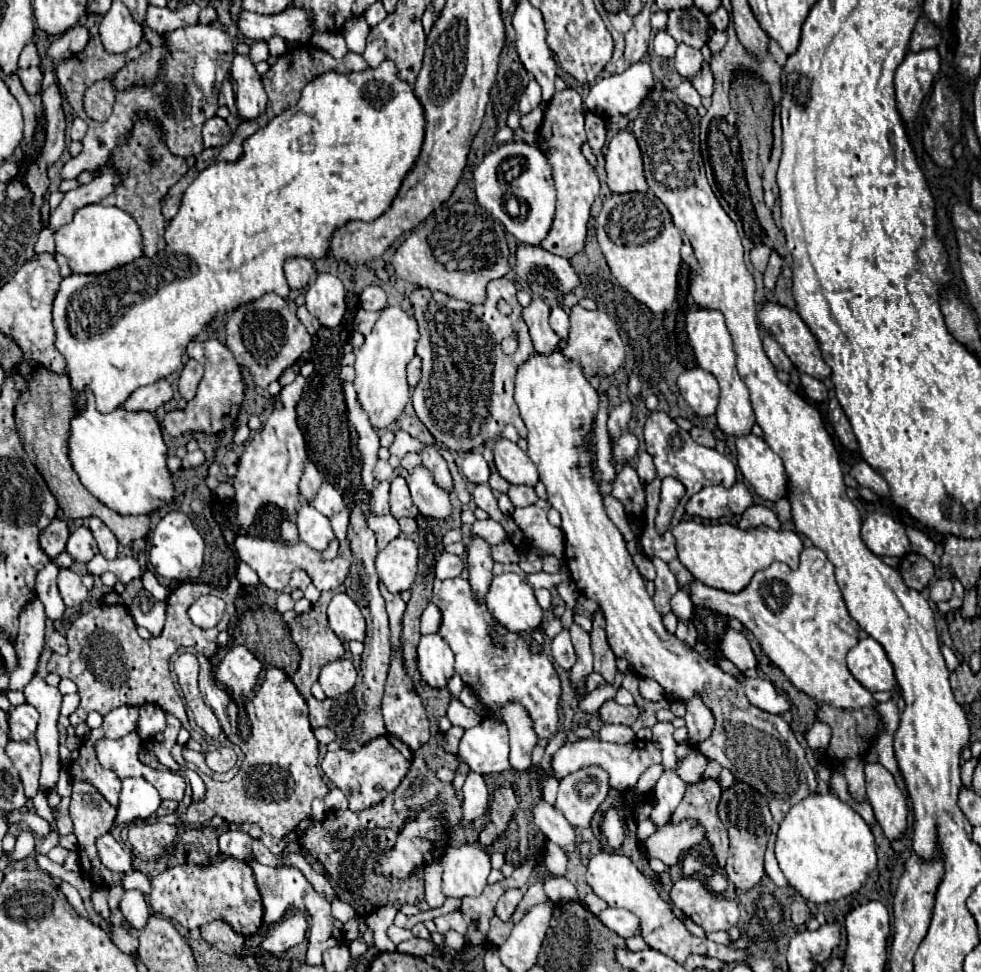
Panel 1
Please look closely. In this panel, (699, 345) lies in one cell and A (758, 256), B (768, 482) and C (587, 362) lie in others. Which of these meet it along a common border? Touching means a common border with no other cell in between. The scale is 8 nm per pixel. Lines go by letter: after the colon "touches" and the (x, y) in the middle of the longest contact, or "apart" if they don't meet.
A: apart
B: touches (742, 435)
C: apart

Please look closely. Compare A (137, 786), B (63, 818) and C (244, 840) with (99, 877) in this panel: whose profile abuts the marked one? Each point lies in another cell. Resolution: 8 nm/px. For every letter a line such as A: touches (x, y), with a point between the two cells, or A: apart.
A: touches (115, 816)
B: touches (70, 816)
C: apart

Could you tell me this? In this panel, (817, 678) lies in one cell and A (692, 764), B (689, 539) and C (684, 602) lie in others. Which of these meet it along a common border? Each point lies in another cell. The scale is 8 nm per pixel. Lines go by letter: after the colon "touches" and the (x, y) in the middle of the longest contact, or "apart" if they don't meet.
A: apart
B: touches (752, 576)
C: touches (691, 600)

